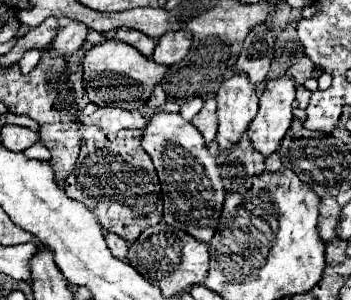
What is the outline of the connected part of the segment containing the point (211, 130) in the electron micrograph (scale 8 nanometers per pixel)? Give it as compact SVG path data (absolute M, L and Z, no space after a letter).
M214 98L204 100L204 106L202 106L200 114L196 114L192 118L192 124L200 130L200 134L204 138L216 138L218 120L216 120L216 100Z

